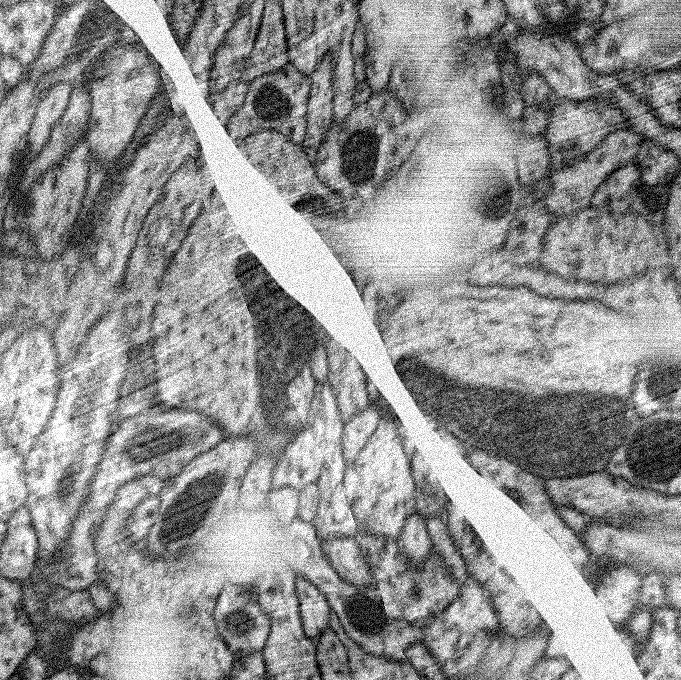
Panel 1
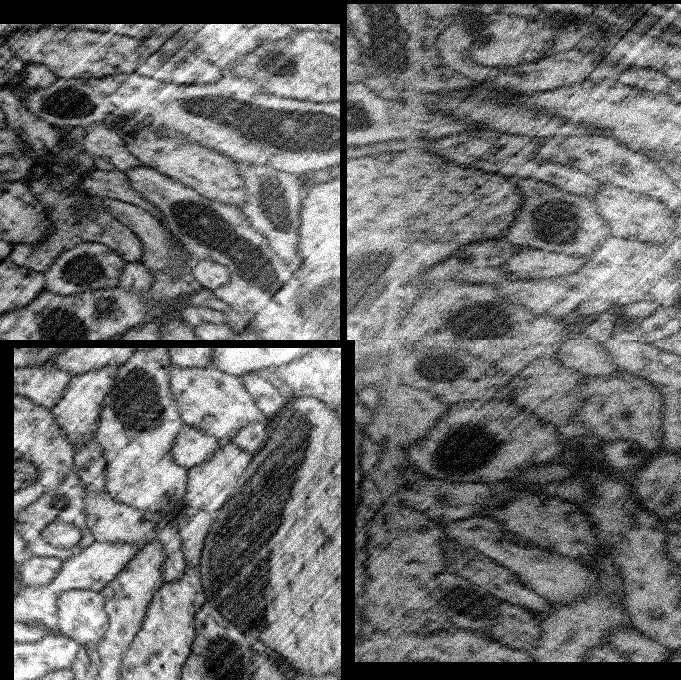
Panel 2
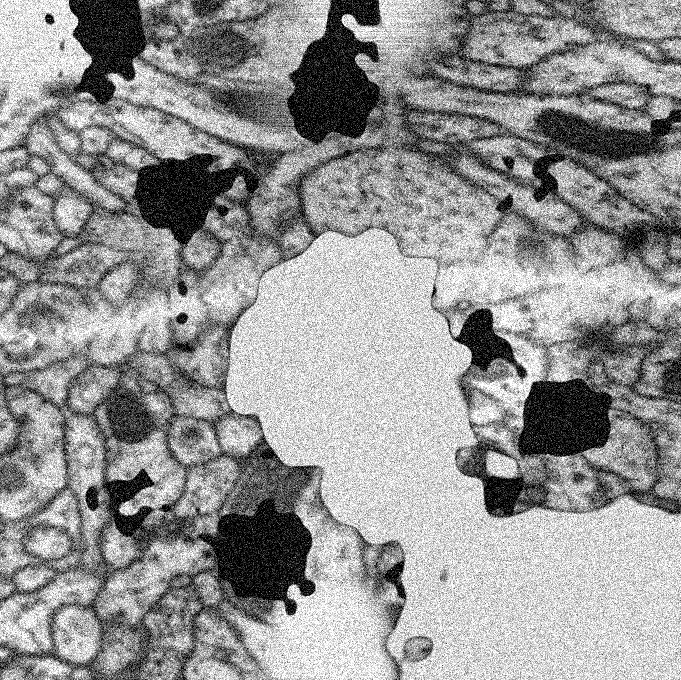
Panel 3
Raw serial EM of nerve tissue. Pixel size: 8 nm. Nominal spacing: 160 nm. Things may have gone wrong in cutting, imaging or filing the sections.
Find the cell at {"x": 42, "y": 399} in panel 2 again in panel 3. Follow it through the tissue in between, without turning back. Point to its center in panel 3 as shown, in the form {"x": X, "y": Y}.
{"x": 55, "y": 382}

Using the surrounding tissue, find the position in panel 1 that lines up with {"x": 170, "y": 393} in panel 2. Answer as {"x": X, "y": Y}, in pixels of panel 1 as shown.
{"x": 370, "y": 586}

